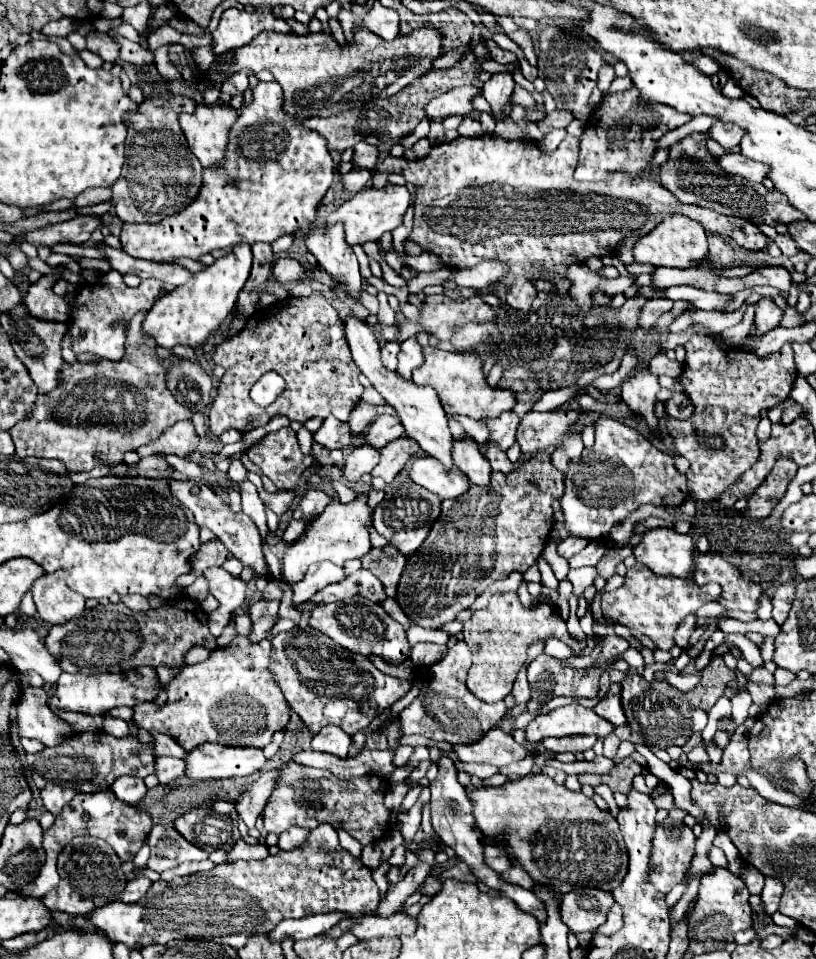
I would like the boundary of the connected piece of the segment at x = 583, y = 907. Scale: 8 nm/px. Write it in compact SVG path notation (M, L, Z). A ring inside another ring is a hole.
M600 888L572 890L562 896L560 916L572 932L594 932L606 922L606 914L614 904L612 892Z

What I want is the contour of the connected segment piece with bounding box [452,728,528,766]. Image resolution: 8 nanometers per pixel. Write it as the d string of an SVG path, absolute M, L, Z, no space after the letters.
M492 728L484 738L480 738L474 744L452 746L452 752L462 762L478 762L478 764L494 764L494 766L506 766L510 762L528 756L526 746L518 744L510 734L504 734L498 728Z

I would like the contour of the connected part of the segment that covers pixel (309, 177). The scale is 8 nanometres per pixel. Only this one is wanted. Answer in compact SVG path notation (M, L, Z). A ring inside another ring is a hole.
M260 82L254 88L254 102L240 110L236 126L228 142L228 174L204 170L204 186L196 202L180 212L180 216L168 216L160 224L124 224L120 232L122 250L134 258L150 262L172 262L176 258L198 260L202 254L214 248L228 248L236 244L272 244L284 234L298 234L300 230L312 228L318 216L318 208L326 190L334 178L334 160L328 154L326 140L300 126L298 120L282 112L282 88L278 82Z

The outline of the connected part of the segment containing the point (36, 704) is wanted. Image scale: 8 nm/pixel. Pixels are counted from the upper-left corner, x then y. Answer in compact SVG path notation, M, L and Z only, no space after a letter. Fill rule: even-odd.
M24 688L22 694L20 694L20 700L16 704L16 728L18 728L18 734L20 736L26 736L26 738L36 738L40 740L42 744L46 746L56 746L60 744L60 740L72 736L72 728L62 720L58 718L50 708L48 708L48 698L54 694L55 689L51 689L52 693L46 692L44 688Z

